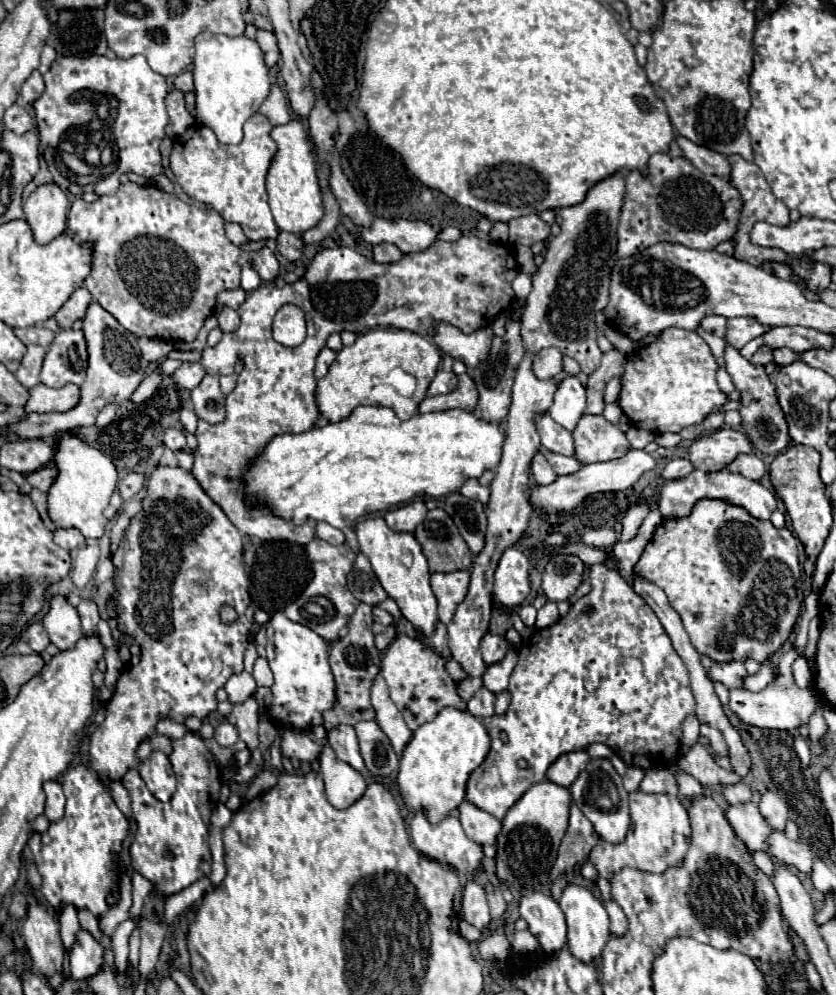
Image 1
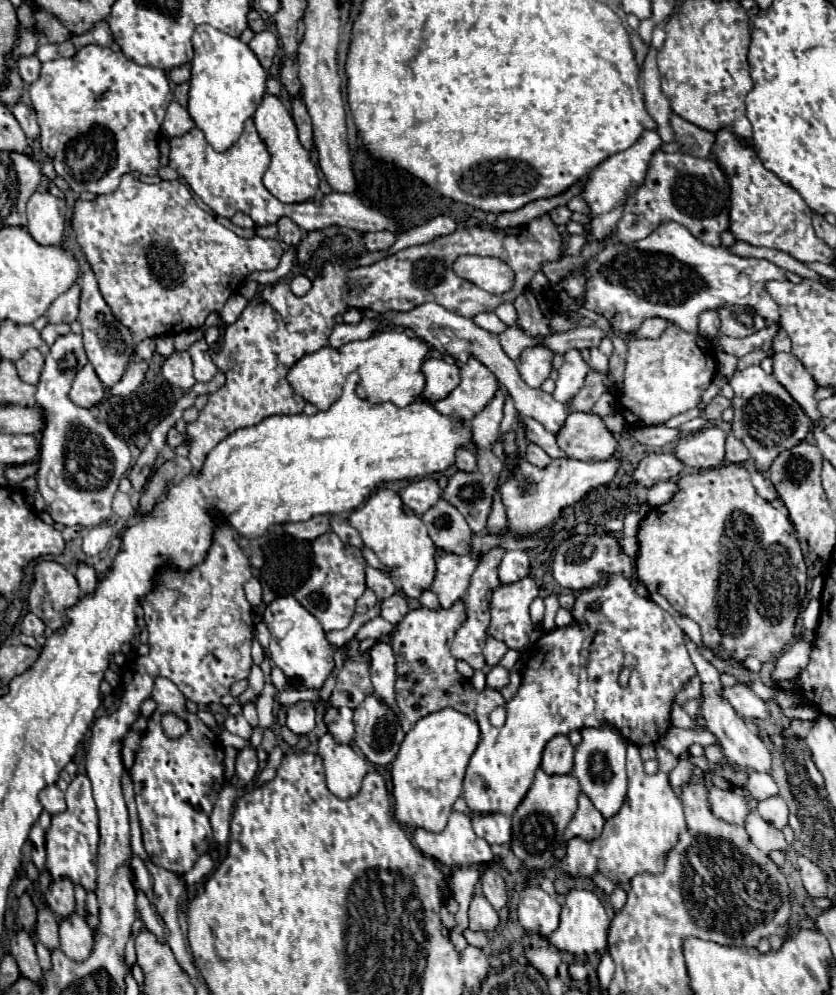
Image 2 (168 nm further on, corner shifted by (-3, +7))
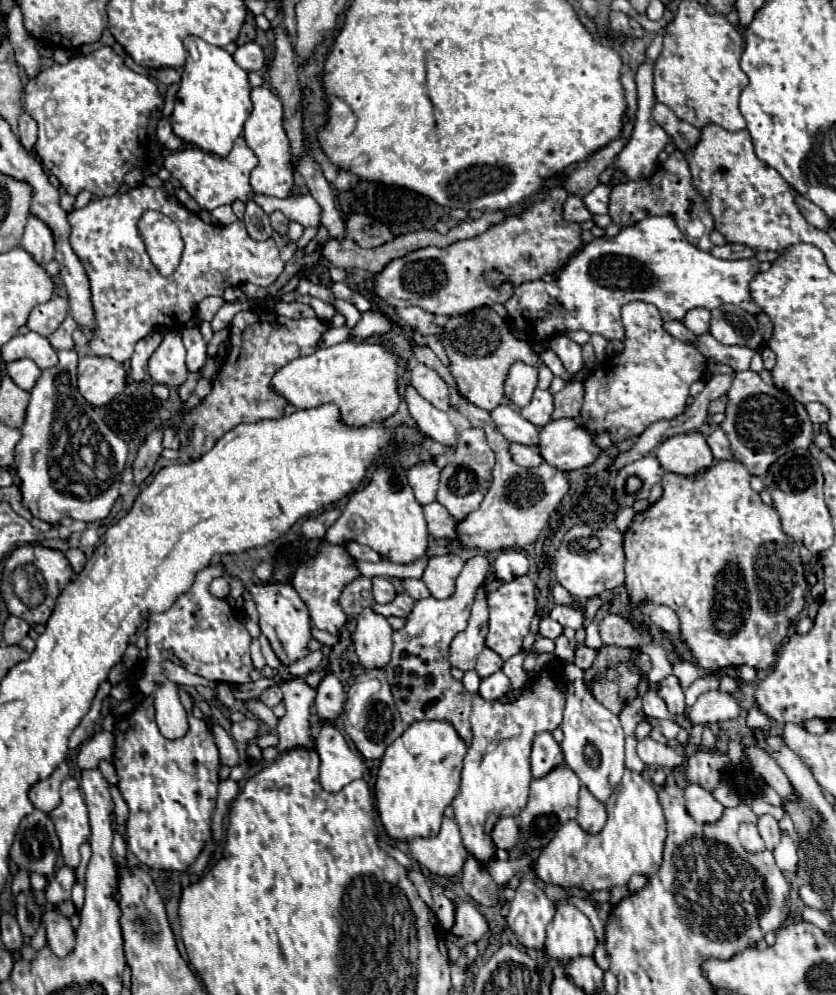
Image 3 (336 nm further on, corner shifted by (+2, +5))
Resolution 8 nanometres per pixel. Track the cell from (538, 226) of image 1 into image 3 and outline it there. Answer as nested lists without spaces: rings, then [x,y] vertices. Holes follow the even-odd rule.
[[[569,196],[563,206],[563,214],[567,222],[587,222],[593,218],[593,214],[585,208],[581,196]]]

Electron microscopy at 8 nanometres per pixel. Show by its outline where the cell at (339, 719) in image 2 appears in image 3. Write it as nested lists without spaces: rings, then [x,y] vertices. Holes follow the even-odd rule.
[[[327,674],[319,682],[315,696],[315,708],[319,716],[323,720],[335,720],[343,712],[343,702],[345,702],[345,692],[341,680],[333,674]]]

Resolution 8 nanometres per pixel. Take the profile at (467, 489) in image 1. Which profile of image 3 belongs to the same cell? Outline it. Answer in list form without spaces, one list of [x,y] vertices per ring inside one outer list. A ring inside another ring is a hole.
[[[413,386],[405,388],[405,404],[407,404],[411,416],[417,420],[417,426],[425,434],[439,440],[445,446],[451,446],[451,448],[457,446],[457,430],[449,422],[447,414],[437,410],[435,406],[431,406],[425,398],[421,398],[421,394]]]

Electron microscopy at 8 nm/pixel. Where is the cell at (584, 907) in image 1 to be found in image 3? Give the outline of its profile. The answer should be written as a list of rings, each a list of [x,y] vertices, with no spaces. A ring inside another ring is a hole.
[[[563,902],[547,926],[545,952],[549,958],[565,962],[577,956],[593,956],[597,938],[589,918],[573,904]]]

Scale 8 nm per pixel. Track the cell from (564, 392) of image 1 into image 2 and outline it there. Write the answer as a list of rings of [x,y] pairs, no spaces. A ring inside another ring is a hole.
[[[568,350],[566,352],[566,360],[562,364],[562,368],[558,370],[558,380],[556,380],[556,390],[554,390],[554,398],[562,404],[568,404],[584,386],[584,378],[588,374],[588,364],[582,360],[578,350]]]

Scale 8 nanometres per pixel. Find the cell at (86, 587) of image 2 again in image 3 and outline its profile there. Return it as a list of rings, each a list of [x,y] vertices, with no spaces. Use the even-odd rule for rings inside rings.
[[[69,548],[69,550],[65,552],[65,556],[67,556],[67,560],[71,562],[71,566],[73,566],[75,572],[81,572],[81,570],[83,570],[83,566],[85,566],[85,554],[83,554],[79,548]]]

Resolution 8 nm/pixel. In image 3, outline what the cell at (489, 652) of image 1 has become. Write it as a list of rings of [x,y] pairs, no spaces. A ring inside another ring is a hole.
[[[483,648],[479,658],[477,658],[477,666],[475,666],[475,672],[479,674],[479,678],[487,678],[491,674],[495,674],[497,670],[501,670],[503,666],[503,660],[499,654],[495,654],[493,650],[489,648]]]

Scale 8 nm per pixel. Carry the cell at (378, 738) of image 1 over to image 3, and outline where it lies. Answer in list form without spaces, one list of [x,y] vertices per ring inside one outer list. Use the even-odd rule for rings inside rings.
[[[373,668],[373,670],[365,670],[361,676],[357,676],[357,682],[355,686],[349,690],[349,698],[345,702],[345,710],[343,710],[343,726],[345,726],[345,732],[349,734],[349,738],[355,742],[357,750],[367,758],[367,760],[377,760],[383,756],[385,748],[395,740],[399,738],[403,732],[405,732],[405,726],[399,718],[399,710],[395,706],[395,700],[391,696],[391,688],[387,684],[387,676],[385,676],[385,670],[381,668]],[[369,680],[375,680],[375,684],[379,684],[379,690],[375,694],[371,694],[367,700],[365,700],[365,708],[361,710],[361,714],[357,716],[357,720],[349,720],[355,712],[353,712],[353,698],[355,698],[355,692],[357,692],[357,686],[363,684],[363,682],[369,682]]]

